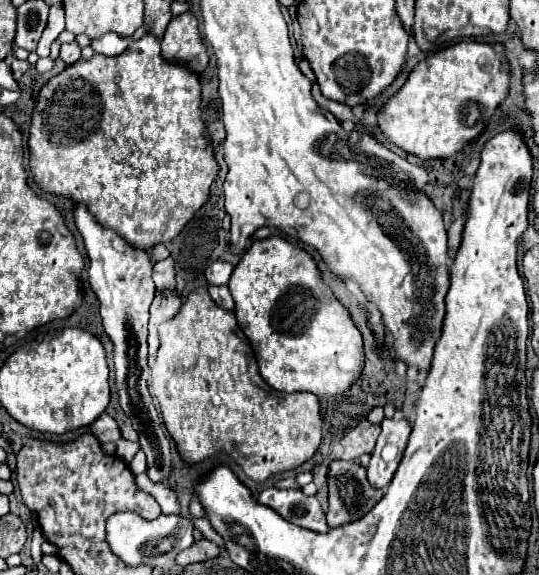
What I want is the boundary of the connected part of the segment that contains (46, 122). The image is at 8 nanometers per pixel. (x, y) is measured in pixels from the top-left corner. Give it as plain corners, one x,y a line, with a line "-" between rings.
144,35
142,39
134,41
124,53
116,57
108,55
94,55
88,61
76,61
74,65
66,67
60,75
52,77
40,91
34,113
32,113
32,125
30,125
30,171
34,173
36,185
50,195
60,195
70,199
74,205
86,205
90,215
104,227
114,229
118,235
128,239
128,243
136,249
150,251
158,243
172,241
192,219
192,215
206,203
210,195
210,185
218,175
218,163
214,161
214,151
210,137
206,135
206,127
200,119
200,81
198,75
188,71
182,65
168,63
160,57
160,41
154,35

